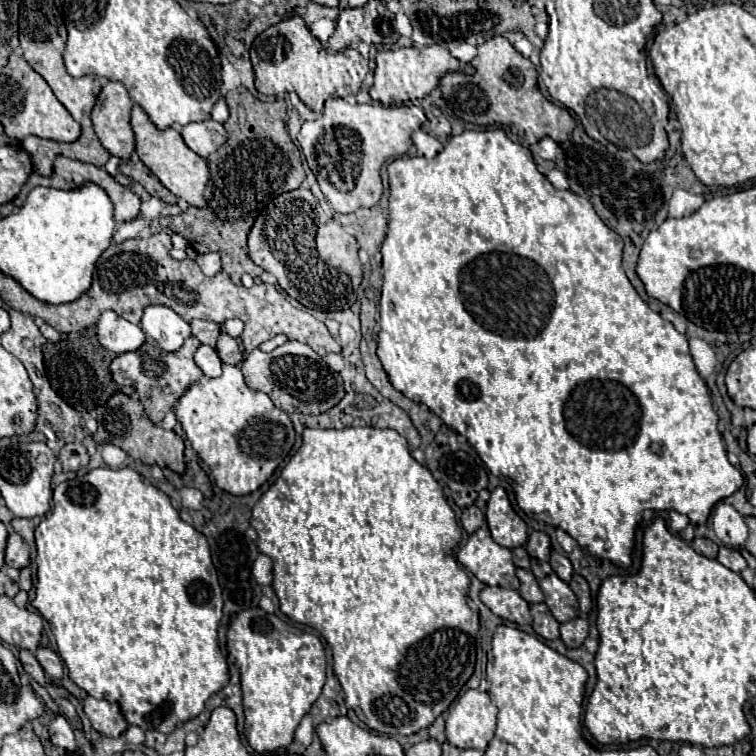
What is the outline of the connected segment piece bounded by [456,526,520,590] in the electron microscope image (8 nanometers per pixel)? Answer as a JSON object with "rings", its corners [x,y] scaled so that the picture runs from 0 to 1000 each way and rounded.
{"rings":[[[638,696],[632,704],[627,704],[603,735],[616,754],[622,754],[635,770],[646,775],[680,780],[688,775],[677,730],[651,714],[646,696]]]}

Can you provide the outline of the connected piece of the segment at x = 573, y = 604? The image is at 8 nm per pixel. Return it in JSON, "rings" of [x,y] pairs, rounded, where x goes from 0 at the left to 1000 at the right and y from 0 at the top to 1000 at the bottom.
{"rings":[[[728,759],[720,767],[714,767],[714,778],[722,788],[722,802],[738,823],[751,823],[765,815],[765,794],[759,783],[735,759]]]}

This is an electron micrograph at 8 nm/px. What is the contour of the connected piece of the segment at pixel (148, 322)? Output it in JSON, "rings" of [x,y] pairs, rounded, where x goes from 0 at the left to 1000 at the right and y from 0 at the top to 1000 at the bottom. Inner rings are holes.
{"rings":[[[198,402],[190,407],[185,431],[193,444],[204,447],[214,463],[230,466],[251,444],[251,431],[228,407]]]}

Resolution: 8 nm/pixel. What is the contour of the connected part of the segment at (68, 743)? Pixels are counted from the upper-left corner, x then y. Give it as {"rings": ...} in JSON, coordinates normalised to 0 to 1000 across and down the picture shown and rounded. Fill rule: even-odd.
{"rings":[[[74,947],[63,963],[66,968],[66,979],[71,987],[79,987],[90,995],[101,992],[101,976],[98,976],[98,966],[93,960],[93,955],[85,947]]]}

